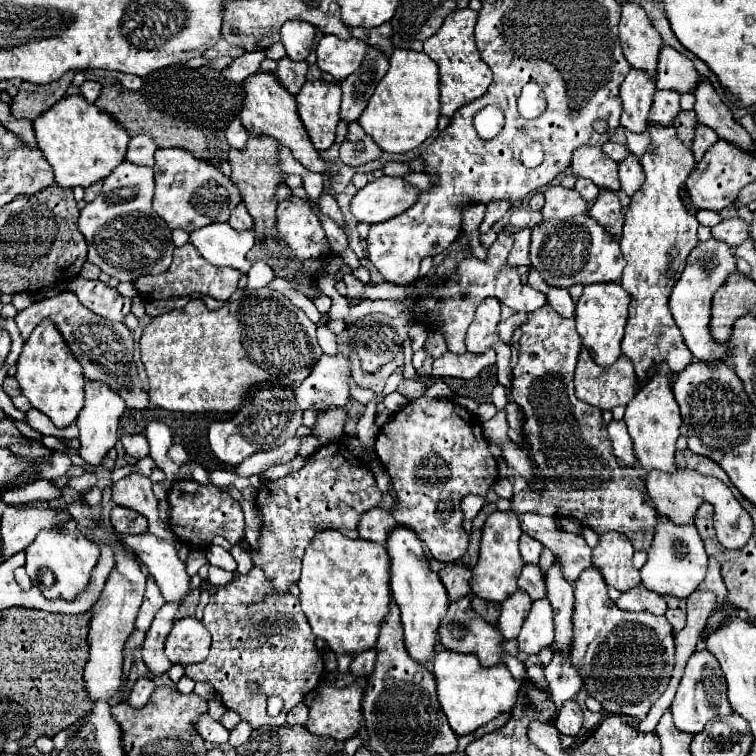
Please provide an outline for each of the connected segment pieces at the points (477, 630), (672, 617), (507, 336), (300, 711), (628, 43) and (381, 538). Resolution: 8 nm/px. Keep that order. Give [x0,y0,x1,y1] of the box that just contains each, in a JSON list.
[[437,596,527,682],[665,608,685,634],[497,314,525,344],[287,702,309,726],[619,4,663,74],[359,508,397,546]]

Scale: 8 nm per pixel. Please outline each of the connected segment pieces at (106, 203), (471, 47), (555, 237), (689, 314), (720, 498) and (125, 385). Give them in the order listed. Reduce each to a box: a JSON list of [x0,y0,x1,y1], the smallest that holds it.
[[77,162,175,282],[423,8,491,116],[531,214,625,288],[669,240,735,362],[645,468,753,550],[15,292,149,408]]

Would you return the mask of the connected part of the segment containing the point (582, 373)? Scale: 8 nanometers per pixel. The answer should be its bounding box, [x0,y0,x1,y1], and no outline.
[575,348,639,410]

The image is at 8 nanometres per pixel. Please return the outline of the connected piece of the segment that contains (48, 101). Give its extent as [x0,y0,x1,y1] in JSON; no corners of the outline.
[11,72,75,120]

